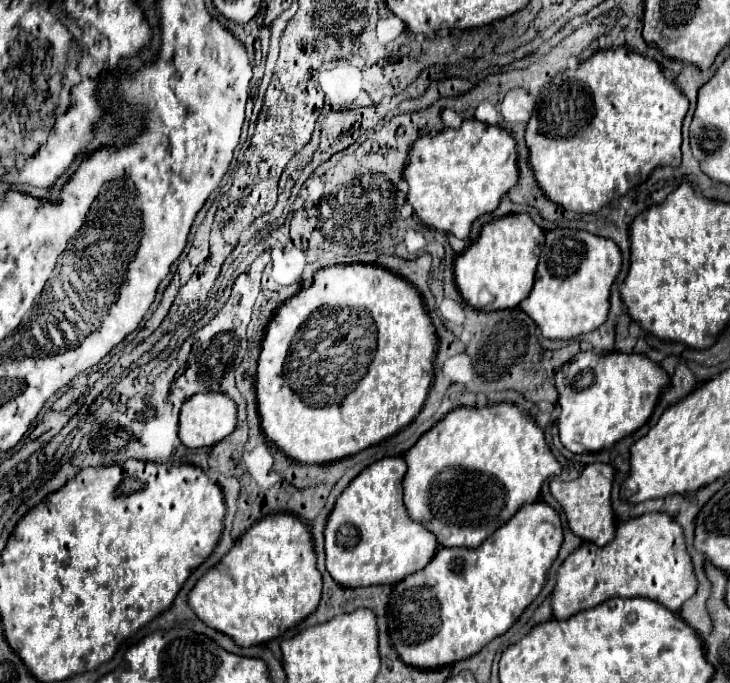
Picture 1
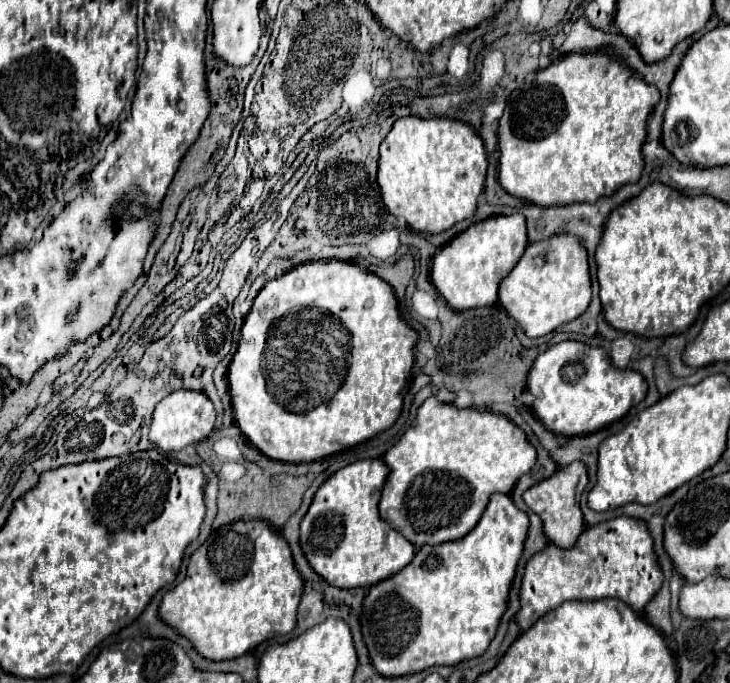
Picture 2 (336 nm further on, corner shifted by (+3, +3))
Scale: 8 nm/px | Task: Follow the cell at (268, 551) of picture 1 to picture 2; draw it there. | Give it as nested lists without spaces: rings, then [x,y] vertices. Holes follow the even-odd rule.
[[[261,519],[235,521],[215,529],[209,539],[191,555],[185,579],[161,599],[161,621],[187,637],[201,657],[209,661],[235,659],[267,639],[291,633],[295,629],[303,581],[295,569],[287,541],[279,531],[271,529],[273,527]]]

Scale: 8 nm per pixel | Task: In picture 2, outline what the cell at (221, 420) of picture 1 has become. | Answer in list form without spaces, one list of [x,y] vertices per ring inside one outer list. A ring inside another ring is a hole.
[[[179,389],[163,397],[155,411],[153,411],[153,421],[149,427],[149,441],[163,449],[165,453],[177,453],[185,449],[187,445],[195,445],[203,441],[215,427],[215,407],[213,403],[205,397],[205,393],[189,391],[189,389]]]

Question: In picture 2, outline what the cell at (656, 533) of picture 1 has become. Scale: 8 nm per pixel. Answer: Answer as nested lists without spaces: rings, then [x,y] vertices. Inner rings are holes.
[[[617,517],[593,527],[585,527],[585,531],[579,535],[577,543],[571,549],[561,549],[553,543],[549,543],[543,551],[535,553],[527,567],[525,567],[525,575],[521,581],[521,591],[519,591],[519,601],[521,607],[515,615],[517,625],[521,627],[521,631],[527,631],[539,617],[543,617],[545,611],[555,609],[557,605],[565,603],[565,601],[593,601],[593,599],[603,599],[603,597],[611,597],[611,599],[619,599],[623,603],[627,603],[635,613],[641,613],[641,609],[645,609],[645,605],[649,603],[649,597],[653,597],[653,593],[657,593],[657,587],[661,587],[661,569],[657,569],[657,557],[653,551],[653,539],[649,537],[647,527],[631,517]]]

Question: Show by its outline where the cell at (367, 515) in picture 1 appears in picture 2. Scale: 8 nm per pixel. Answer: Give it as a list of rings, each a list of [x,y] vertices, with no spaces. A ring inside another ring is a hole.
[[[363,459],[355,461],[337,473],[333,473],[315,493],[311,507],[307,509],[305,517],[301,519],[301,549],[317,575],[321,575],[327,583],[339,589],[353,589],[353,587],[371,587],[377,581],[399,573],[415,555],[415,547],[401,537],[395,529],[391,529],[377,511],[379,495],[383,491],[383,481],[387,479],[387,465],[381,459]]]

